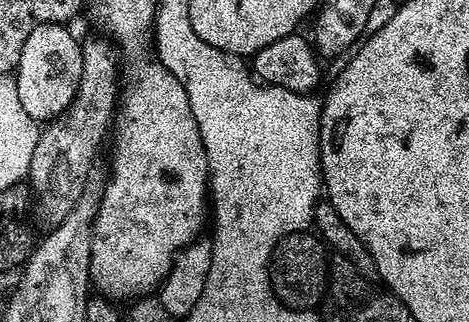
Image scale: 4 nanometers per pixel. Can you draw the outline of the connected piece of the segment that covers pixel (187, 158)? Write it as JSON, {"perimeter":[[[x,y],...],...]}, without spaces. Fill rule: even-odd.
{"perimeter":[[[151,59],[145,65],[140,65],[136,70],[133,71],[132,77],[132,94],[128,98],[121,100],[119,102],[118,108],[114,114],[114,136],[111,138],[112,141],[112,174],[109,172],[107,174],[106,180],[104,182],[104,188],[100,194],[100,199],[98,202],[98,212],[95,214],[94,220],[91,224],[92,226],[92,250],[90,251],[90,267],[88,268],[88,280],[90,282],[91,288],[95,290],[97,294],[103,295],[108,299],[117,299],[116,297],[128,297],[127,299],[140,299],[145,295],[151,294],[153,291],[159,290],[160,286],[163,285],[166,278],[168,278],[168,273],[172,270],[173,263],[176,262],[176,256],[179,255],[182,250],[186,248],[187,245],[191,245],[193,241],[197,240],[201,236],[200,228],[204,225],[204,205],[206,209],[206,202],[210,197],[210,178],[208,175],[208,160],[206,159],[206,151],[204,150],[204,144],[202,143],[202,135],[198,131],[198,123],[194,123],[194,111],[190,111],[190,99],[186,95],[186,87],[182,87],[182,83],[177,79],[177,77],[172,74],[172,72],[165,66],[160,64],[159,60]]]}

